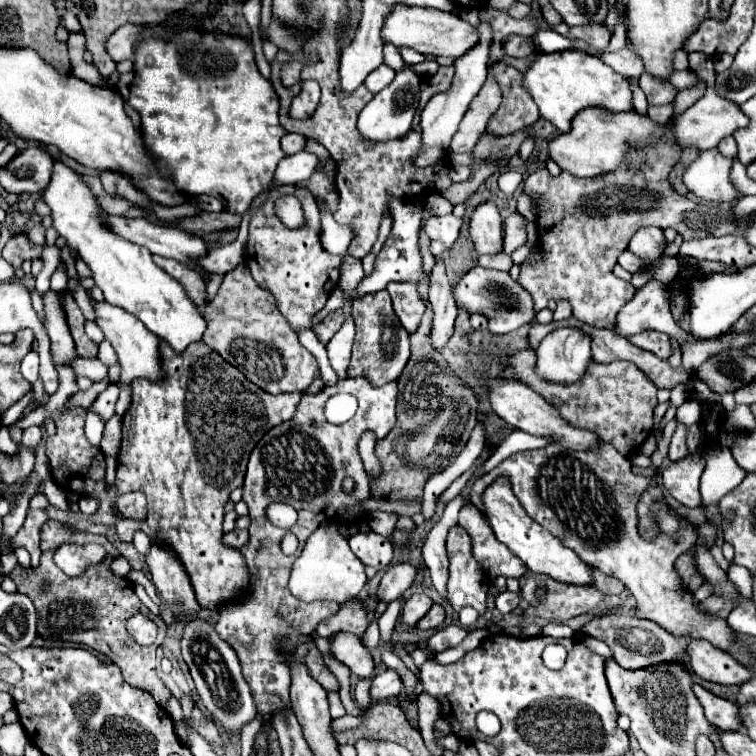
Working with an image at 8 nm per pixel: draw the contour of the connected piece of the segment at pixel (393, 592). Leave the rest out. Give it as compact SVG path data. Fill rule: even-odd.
M411 563L391 565L381 579L381 585L379 585L379 591L377 591L379 599L385 601L385 603L395 601L399 595L403 595L411 587L415 575L417 575L417 571Z

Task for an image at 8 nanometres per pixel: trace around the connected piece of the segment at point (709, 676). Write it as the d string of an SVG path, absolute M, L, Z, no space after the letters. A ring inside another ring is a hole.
M691 641L689 659L697 677L719 685L743 685L753 677L745 665L737 663L729 653L713 649L709 641Z

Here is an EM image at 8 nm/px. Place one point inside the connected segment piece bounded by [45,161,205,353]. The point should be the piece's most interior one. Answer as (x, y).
(126, 274)

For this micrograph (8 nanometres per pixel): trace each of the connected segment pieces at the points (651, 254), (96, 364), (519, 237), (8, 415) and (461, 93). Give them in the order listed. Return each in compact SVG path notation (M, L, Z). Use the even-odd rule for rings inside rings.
M641 227L629 241L629 251L643 259L657 259L663 255L661 243L665 241L663 231L657 227Z
M77 357L77 361L73 361L73 371L77 373L77 377L89 377L93 381L99 381L103 377L107 377L107 369L101 361L95 359L83 359L83 357Z
M513 213L513 215L509 215L507 219L505 219L505 233L503 233L503 237L505 237L505 253L507 255L511 255L517 247L521 247L521 245L525 245L527 243L527 227L525 227L525 217L521 217L519 213Z
M29 393L29 395L25 395L19 403L15 403L11 409L7 409L3 415L1 415L1 425L5 425L5 427L9 427L11 423L15 423L21 415L23 415L23 411L31 405L31 401L35 399L35 395L33 393Z
M481 23L479 25L479 33L481 33L481 41L477 47L473 47L469 53L465 53L465 57L455 61L455 77L453 83L449 87L449 91L441 92L431 97L429 103L425 105L423 113L421 113L421 153L417 153L417 157L413 157L413 165L415 167L435 167L441 159L447 157L449 153L449 143L465 115L465 111L469 109L469 103L473 101L473 97L479 93L479 89L485 83L485 75L487 75L487 57L489 57L489 43L491 43L491 27Z

